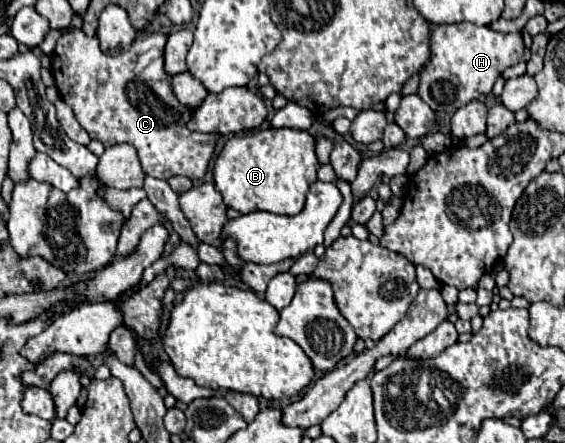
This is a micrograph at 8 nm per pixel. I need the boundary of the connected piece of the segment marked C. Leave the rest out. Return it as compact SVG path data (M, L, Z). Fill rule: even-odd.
M82 28L62 30L62 36L56 40L50 70L52 70L54 84L56 84L62 100L74 110L76 120L90 134L92 140L100 140L106 148L120 144L120 142L132 144L138 150L142 170L148 176L168 180L176 174L180 174L190 180L200 180L200 178L204 178L204 174L208 170L208 162L214 154L216 136L192 132L186 128L186 122L192 118L192 110L188 106L180 104L170 88L170 74L164 72L164 56L162 56L164 44L166 44L164 34L150 34L142 40L134 40L130 50L116 54L116 56L108 56L100 50L98 38L86 36L82 32ZM98 70L110 72L110 80L106 82L106 86L98 84Z

